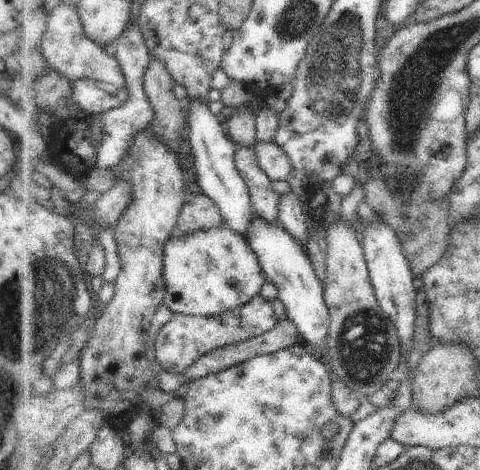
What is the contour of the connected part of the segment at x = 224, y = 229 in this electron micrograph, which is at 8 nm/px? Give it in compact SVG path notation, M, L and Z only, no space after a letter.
M227 222L217 228L199 230L193 234L181 234L179 238L173 234L165 248L165 282L168 282L168 293L164 304L174 313L207 317L239 310L262 294L269 280L249 239L241 232L233 230L233 226Z

